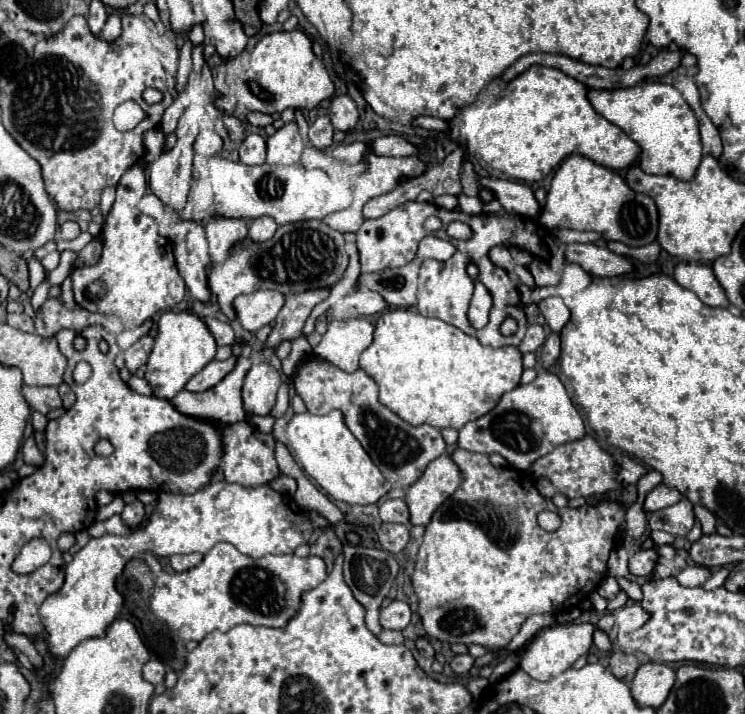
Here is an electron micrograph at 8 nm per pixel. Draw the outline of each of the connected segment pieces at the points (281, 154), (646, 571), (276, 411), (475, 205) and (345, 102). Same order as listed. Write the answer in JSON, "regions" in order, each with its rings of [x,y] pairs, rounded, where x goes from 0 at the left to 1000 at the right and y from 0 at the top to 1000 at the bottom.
{"regions":[[[[397,171],[381,174],[368,190],[357,193],[357,230],[389,232],[403,227],[408,199],[400,188]]],[[[875,768],[872,770],[856,770],[846,779],[843,798],[851,807],[872,807],[878,793],[881,793],[881,784],[883,784],[881,770],[875,770]]],[[[379,538],[379,541],[376,541],[370,569],[365,571],[365,583],[368,583],[368,585],[373,585],[373,583],[379,583],[379,580],[384,577],[384,571],[387,571],[387,546],[389,546],[387,538]]],[[[617,272],[615,275],[615,283],[617,283],[617,294],[623,300],[631,300],[631,303],[639,303],[647,297],[647,283],[642,277],[631,277],[631,275],[623,275]]],[[[451,134],[443,148],[443,168],[451,182],[467,185],[481,174],[481,151],[470,134]]]]}

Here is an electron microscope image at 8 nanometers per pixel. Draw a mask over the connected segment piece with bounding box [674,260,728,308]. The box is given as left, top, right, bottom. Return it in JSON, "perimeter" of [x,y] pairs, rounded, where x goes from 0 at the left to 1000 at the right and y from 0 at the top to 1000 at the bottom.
{"perimeter":[[[913,367],[905,378],[905,389],[913,401],[934,409],[940,420],[956,431],[977,431],[977,417],[961,392],[953,370],[940,370],[940,367]]]}

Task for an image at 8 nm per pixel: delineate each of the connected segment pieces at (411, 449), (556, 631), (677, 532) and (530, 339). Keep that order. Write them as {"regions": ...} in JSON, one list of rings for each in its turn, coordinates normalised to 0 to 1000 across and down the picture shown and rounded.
{"regions":[[[[413,499],[400,527],[395,529],[395,543],[419,580],[459,574],[470,605],[483,616],[486,627],[510,655],[515,669],[532,683],[545,686],[548,681],[553,681],[569,664],[569,655],[599,633],[599,622],[588,599],[580,599],[574,594],[553,597],[526,574],[513,569],[507,563],[507,538],[489,518],[478,518],[470,524],[424,499]]],[[[779,871],[779,874],[762,874],[762,877],[741,877],[730,888],[719,894],[719,899],[703,913],[698,924],[698,936],[709,941],[717,952],[738,952],[746,944],[754,944],[762,938],[779,919],[789,916],[795,905],[795,888],[800,877],[792,871]]],[[[915,697],[910,706],[889,711],[883,717],[875,717],[870,725],[870,734],[875,742],[891,742],[905,748],[907,754],[921,754],[921,748],[929,742],[934,731],[932,709],[923,697]]],[[[711,454],[709,462],[706,462],[706,471],[703,471],[703,476],[698,479],[695,487],[698,487],[701,496],[706,496],[706,493],[719,493],[719,490],[730,482],[730,476],[733,476],[730,459],[728,459],[725,454]]]]}

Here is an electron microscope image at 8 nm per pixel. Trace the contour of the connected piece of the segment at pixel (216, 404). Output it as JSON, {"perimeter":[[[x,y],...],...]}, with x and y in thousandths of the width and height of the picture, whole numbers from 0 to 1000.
{"perimeter":[[[314,482],[314,499],[319,501],[314,518],[301,529],[295,532],[287,543],[282,546],[274,546],[274,549],[252,549],[252,546],[244,546],[234,560],[231,566],[244,577],[244,580],[255,580],[260,585],[271,585],[271,588],[282,588],[282,591],[290,591],[290,594],[314,594],[314,591],[322,591],[322,588],[330,588],[330,580],[328,580],[328,571],[325,571],[325,555],[322,555],[322,543],[325,543],[325,532],[336,515],[336,493],[338,487],[333,482]]]}

